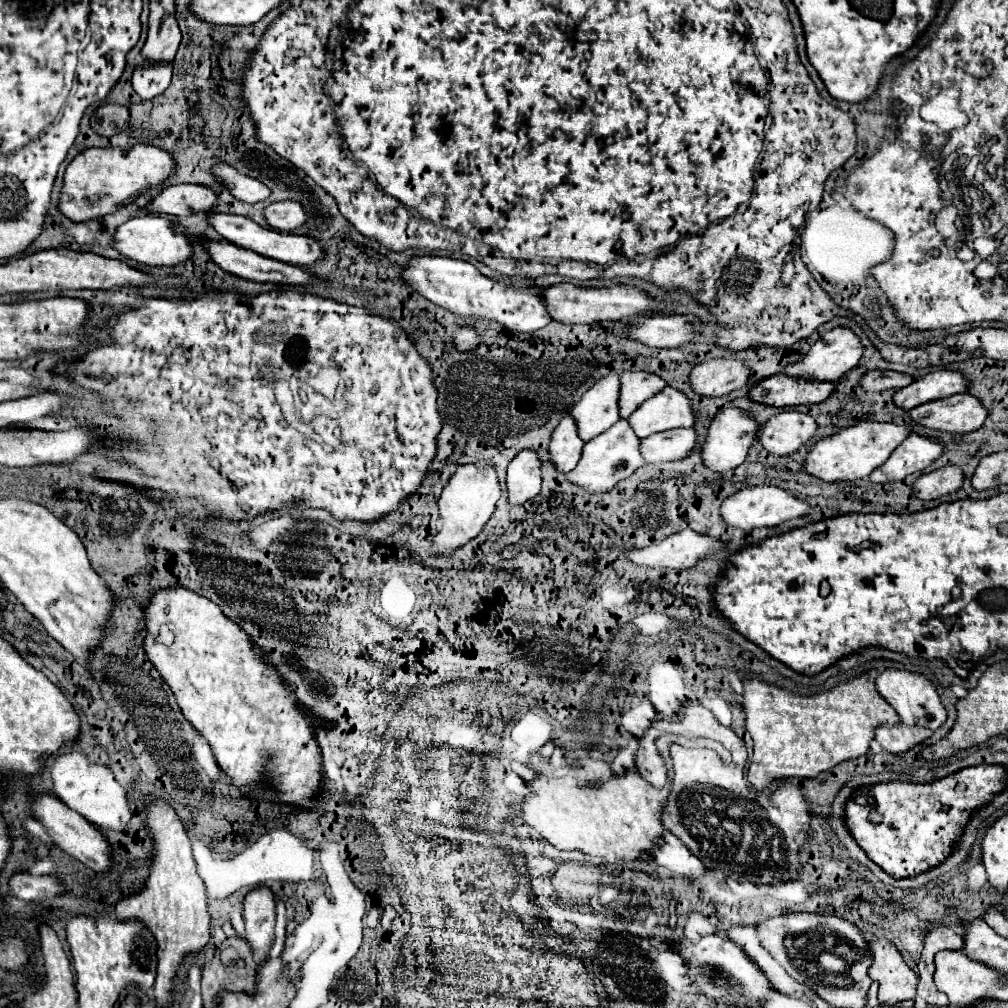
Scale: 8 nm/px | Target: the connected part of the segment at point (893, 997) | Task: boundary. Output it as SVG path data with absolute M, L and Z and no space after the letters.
M888 940L870 942L874 962L868 970L870 978L880 984L878 1000L884 1004L898 1004L916 996L916 974L906 966L900 952Z

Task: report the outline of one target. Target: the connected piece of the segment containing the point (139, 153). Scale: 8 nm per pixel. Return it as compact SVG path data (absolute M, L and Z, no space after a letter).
M136 144L128 152L122 152L120 148L82 150L64 172L58 210L72 222L86 222L90 218L106 216L118 206L138 198L138 194L144 194L150 186L162 184L172 168L172 156L148 144Z

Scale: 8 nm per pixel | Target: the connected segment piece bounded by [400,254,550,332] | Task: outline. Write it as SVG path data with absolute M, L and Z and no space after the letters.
M412 256L400 278L412 286L418 294L422 294L426 300L458 314L458 316L476 316L476 318L488 318L504 324L510 330L518 332L534 332L544 328L550 322L550 316L544 306L544 298L540 296L542 288L530 286L530 288L512 288L508 284L490 280L482 276L470 262L450 258L450 256Z

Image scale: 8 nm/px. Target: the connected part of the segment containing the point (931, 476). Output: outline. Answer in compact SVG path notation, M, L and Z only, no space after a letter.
M944 466L940 470L922 474L912 484L912 494L920 500L936 500L944 494L956 492L964 482L964 474L958 466Z

